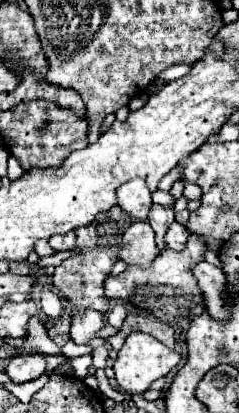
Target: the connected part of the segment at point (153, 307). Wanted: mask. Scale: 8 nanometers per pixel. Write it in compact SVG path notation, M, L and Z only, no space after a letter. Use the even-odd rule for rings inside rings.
M189 236L185 250L181 252L163 250L149 268L127 266L127 270L121 272L119 276L109 276L105 280L105 296L109 300L129 302L135 308L153 314L157 320L169 322L177 332L181 332L181 328L185 332L189 328L189 318L205 310L203 294L197 286L195 276L189 270L191 264L203 260L203 252L205 252L205 240L201 236Z

